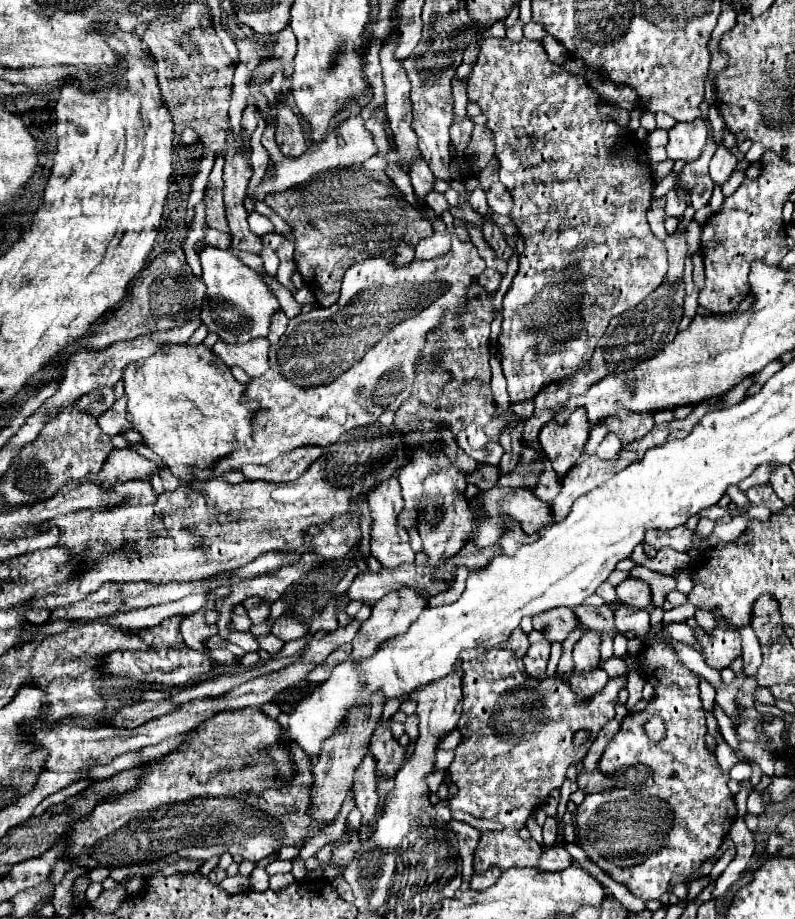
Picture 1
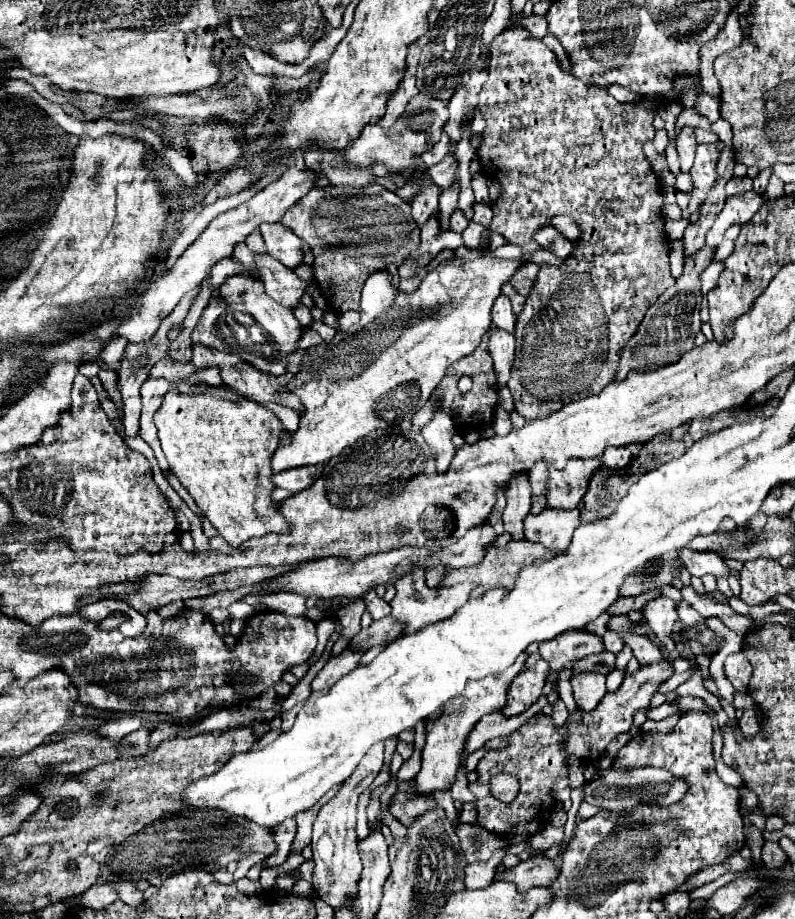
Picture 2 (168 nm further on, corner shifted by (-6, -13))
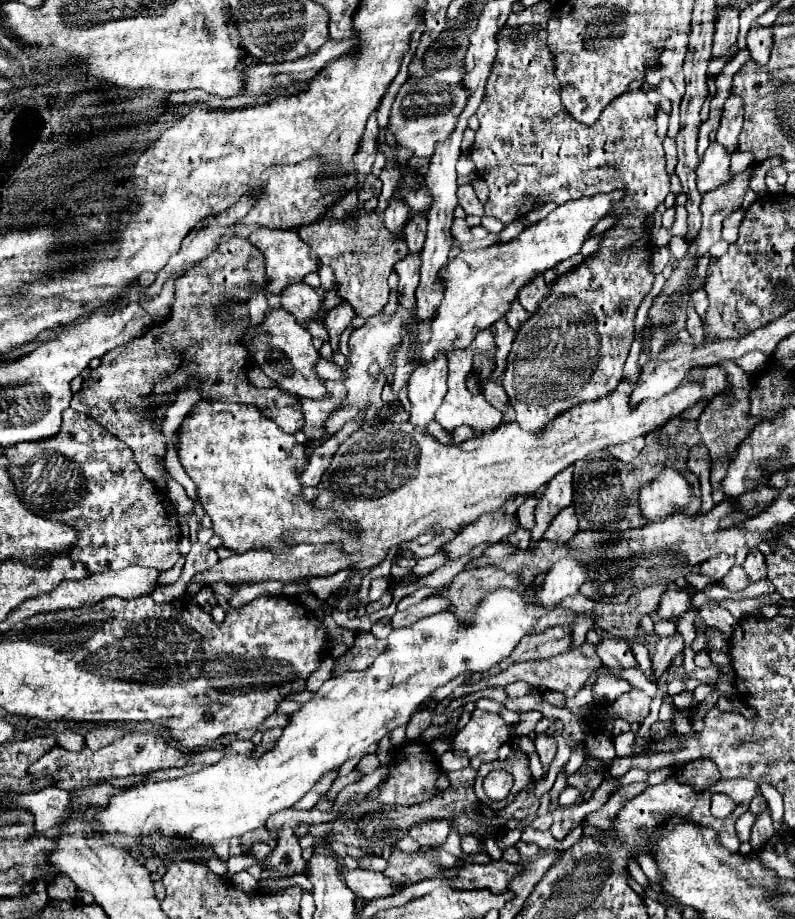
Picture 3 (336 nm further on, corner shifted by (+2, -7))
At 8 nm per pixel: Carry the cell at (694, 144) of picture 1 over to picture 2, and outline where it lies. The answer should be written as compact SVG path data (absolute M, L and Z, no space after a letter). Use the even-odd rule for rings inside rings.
M715 144L697 146L695 164L689 170L691 180L693 180L693 190L687 209L691 214L699 212L705 191L717 180L717 176L715 176L717 158L719 158L719 150L715 148Z

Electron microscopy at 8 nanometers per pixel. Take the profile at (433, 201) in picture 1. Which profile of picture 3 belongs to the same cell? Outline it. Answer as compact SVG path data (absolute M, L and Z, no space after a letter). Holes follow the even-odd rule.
M455 218L455 220L453 220L451 234L453 234L459 242L471 242L471 230L469 230L467 222L461 220L461 218Z

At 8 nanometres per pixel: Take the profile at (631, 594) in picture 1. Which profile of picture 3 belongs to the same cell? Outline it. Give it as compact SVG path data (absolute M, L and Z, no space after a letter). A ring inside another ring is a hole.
M671 588L663 594L657 616L663 620L673 620L683 616L691 608L691 594L681 588Z

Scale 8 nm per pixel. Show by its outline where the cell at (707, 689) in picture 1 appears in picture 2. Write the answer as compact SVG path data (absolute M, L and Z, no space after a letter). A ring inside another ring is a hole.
M619 632L619 636L623 638L623 642L627 646L631 646L631 650L633 650L633 654L635 654L635 658L637 658L640 665L659 662L663 658L660 647L653 644L649 638L637 636L637 634L631 634L631 632Z

